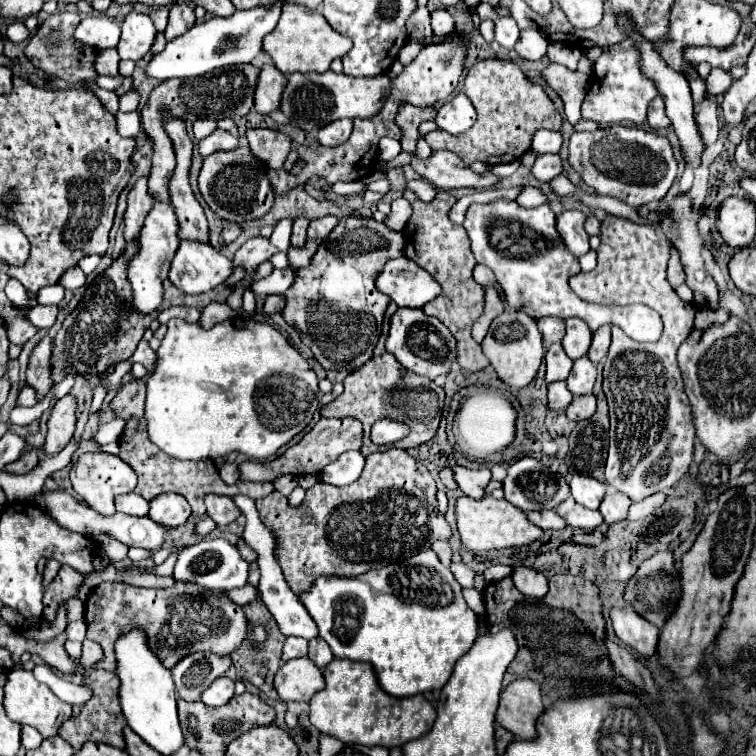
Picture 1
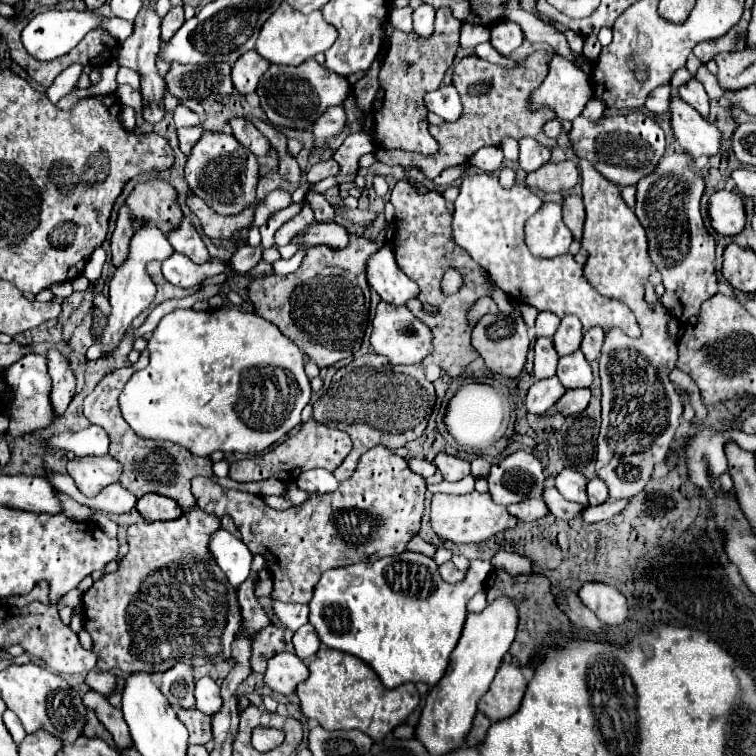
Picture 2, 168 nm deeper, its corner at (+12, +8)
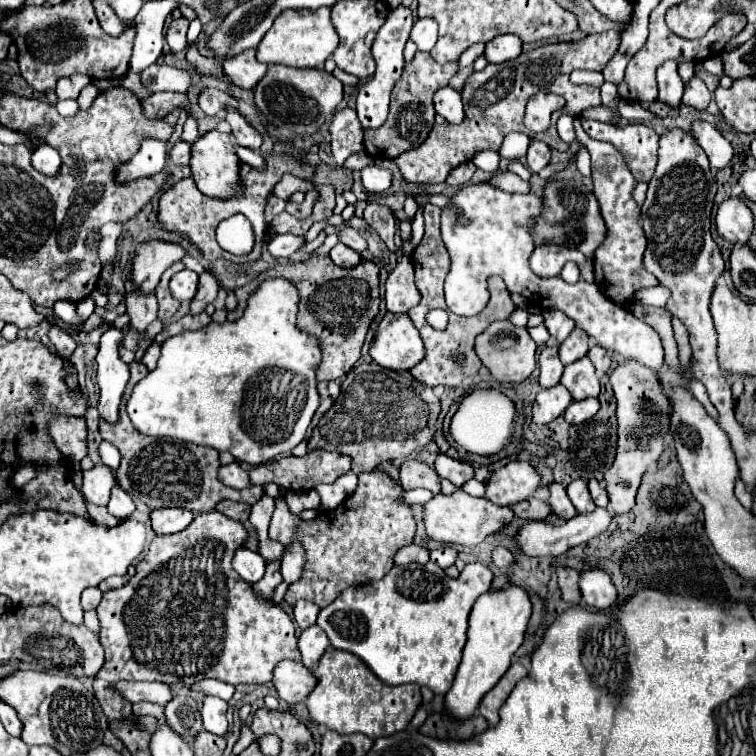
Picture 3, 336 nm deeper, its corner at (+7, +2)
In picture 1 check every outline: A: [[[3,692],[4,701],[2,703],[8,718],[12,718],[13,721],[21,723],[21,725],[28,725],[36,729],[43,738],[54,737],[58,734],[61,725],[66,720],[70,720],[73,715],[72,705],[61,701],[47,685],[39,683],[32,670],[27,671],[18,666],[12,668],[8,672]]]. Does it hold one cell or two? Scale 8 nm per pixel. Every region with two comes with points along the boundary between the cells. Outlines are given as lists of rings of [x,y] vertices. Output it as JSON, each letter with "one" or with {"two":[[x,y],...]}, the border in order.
{"A":"one"}

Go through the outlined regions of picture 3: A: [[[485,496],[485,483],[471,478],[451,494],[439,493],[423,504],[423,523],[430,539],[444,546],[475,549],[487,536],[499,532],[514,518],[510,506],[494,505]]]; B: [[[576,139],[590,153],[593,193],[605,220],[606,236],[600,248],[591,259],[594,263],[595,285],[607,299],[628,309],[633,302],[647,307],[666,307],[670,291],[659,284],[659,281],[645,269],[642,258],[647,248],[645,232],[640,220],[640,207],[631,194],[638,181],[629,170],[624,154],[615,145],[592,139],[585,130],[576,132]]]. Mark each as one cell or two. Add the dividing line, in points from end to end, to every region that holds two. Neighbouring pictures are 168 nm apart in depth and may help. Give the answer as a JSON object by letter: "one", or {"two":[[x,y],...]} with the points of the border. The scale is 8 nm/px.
{"A":{"two":[[460,488],[473,496],[483,497]]},"B":{"two":[[658,284],[650,287],[641,287],[634,294],[635,301]]}}

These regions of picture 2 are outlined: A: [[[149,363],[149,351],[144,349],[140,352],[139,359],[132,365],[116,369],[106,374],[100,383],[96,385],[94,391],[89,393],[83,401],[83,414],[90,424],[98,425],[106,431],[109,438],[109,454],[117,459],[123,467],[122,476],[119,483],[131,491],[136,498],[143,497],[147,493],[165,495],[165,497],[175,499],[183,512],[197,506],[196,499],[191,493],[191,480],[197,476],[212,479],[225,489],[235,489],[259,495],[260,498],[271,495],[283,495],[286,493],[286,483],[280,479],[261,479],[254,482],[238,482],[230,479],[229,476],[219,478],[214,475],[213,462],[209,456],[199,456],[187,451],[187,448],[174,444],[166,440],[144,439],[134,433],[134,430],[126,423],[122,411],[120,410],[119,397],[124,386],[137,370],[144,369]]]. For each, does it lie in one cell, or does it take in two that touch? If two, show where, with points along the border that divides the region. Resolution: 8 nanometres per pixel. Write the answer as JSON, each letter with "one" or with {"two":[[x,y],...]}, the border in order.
{"A":"one"}

